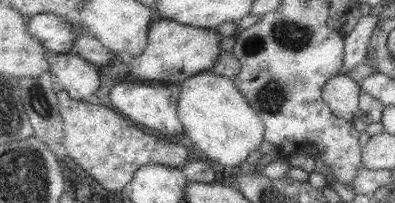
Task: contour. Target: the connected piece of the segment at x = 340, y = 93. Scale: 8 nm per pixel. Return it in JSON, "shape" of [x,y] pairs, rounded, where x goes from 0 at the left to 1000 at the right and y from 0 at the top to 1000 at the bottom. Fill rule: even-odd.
{"shape":[[[881,365],[853,369],[828,399],[815,443],[815,488],[838,552],[868,601],[894,611],[911,567],[909,488],[916,448],[909,409]]]}

